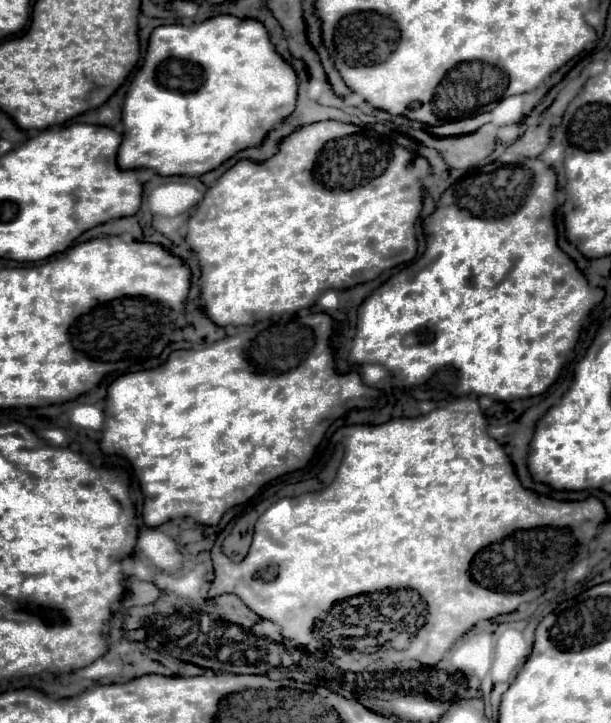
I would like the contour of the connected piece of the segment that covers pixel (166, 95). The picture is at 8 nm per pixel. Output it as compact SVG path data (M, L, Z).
M214 16L190 26L158 26L150 34L144 62L124 98L124 134L118 148L118 168L148 168L160 176L202 176L216 170L236 152L258 146L268 130L292 114L296 94L296 72L280 58L258 20Z

